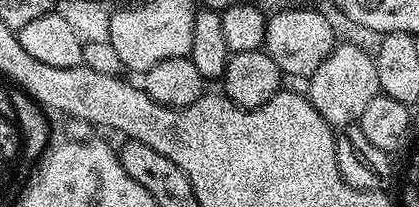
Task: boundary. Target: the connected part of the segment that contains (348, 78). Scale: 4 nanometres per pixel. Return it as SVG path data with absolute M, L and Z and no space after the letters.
M341 41L332 49L332 54L318 64L312 77L307 79L306 96L314 108L318 108L318 116L326 120L334 128L343 128L359 123L362 112L374 100L374 96L380 93L378 84L378 68L376 59L368 54L360 46L352 42Z

